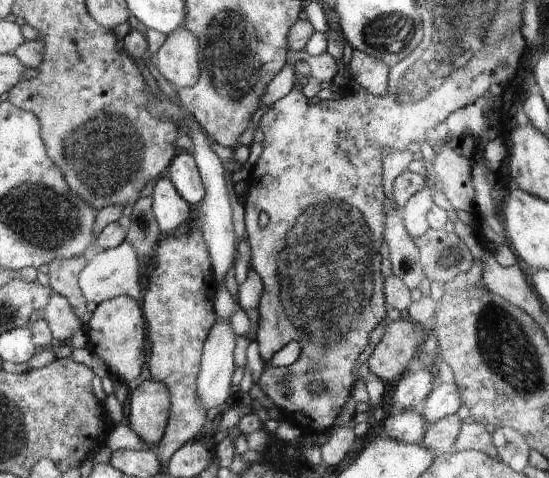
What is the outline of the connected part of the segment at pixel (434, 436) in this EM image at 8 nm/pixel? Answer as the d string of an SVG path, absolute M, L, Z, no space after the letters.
M456 414L443 417L432 425L427 425L421 444L430 449L435 457L449 454L449 450L455 444L461 427L462 420Z

